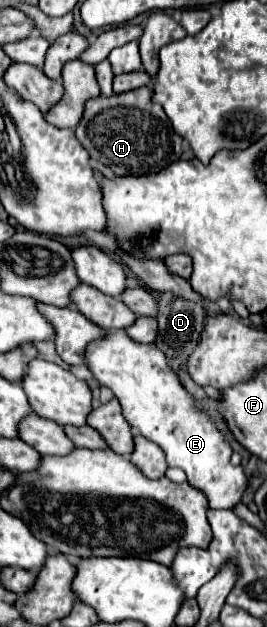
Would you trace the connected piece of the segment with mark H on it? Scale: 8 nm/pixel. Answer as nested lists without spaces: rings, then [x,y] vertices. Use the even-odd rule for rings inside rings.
[[[136,88],[108,98],[86,100],[84,116],[76,128],[76,138],[88,150],[92,160],[108,166],[116,176],[146,176],[168,168],[182,156],[182,138],[172,130],[160,104],[150,100],[152,88]]]

